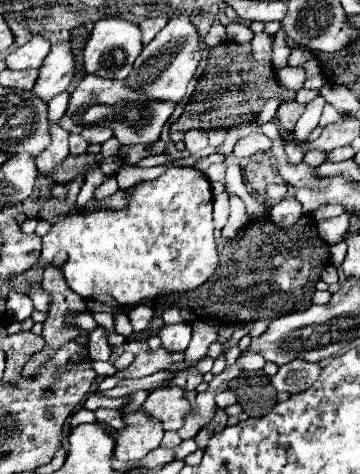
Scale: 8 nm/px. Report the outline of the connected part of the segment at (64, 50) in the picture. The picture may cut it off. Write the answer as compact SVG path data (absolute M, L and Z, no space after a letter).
M69 42L55 44L47 60L39 68L39 78L33 92L43 102L49 102L53 96L67 90L67 86L73 80L73 72L75 72L75 60L71 52L71 44Z

